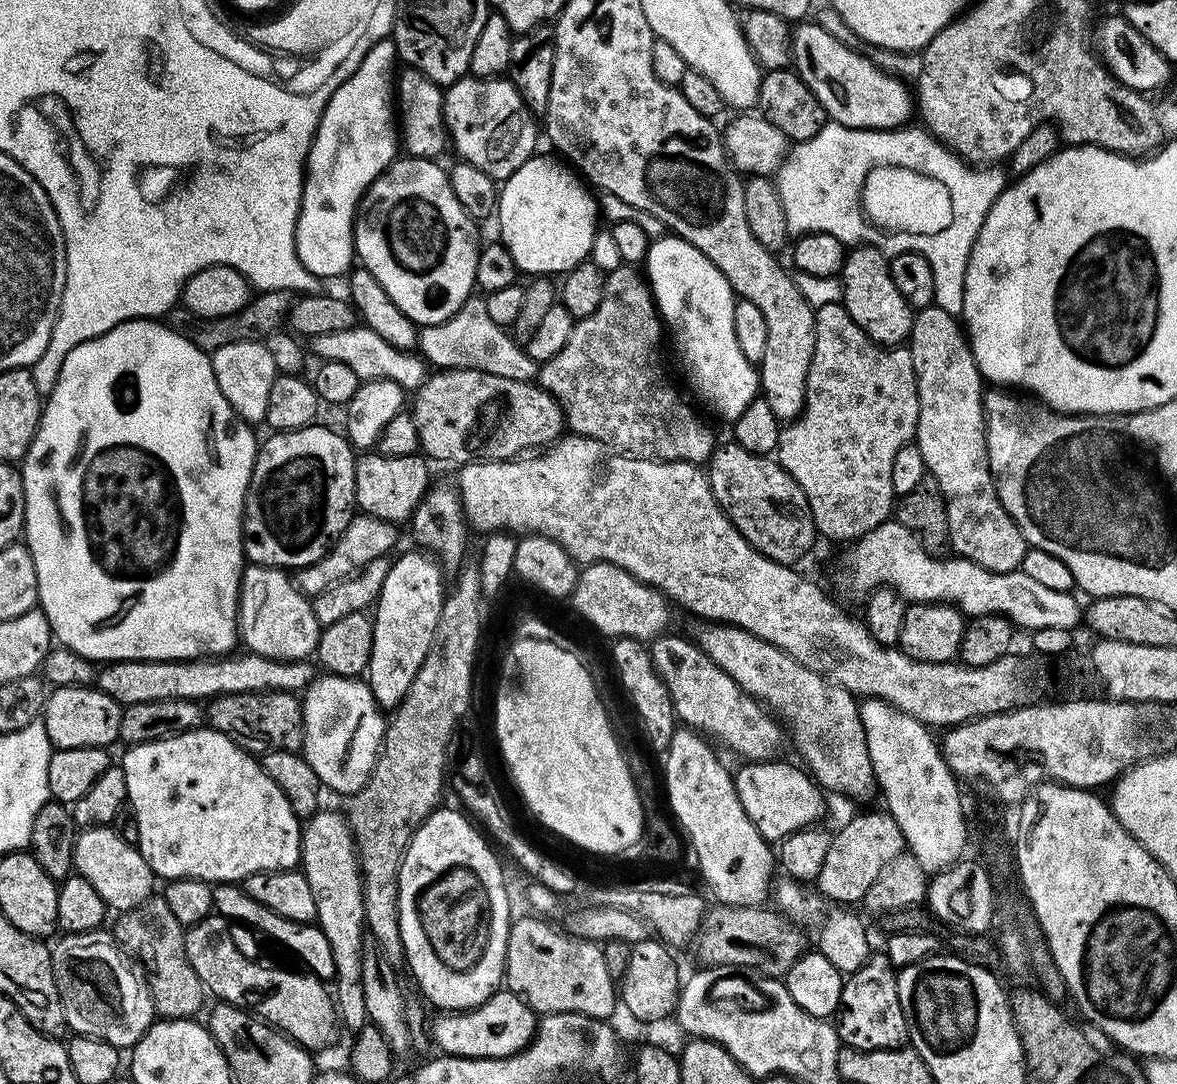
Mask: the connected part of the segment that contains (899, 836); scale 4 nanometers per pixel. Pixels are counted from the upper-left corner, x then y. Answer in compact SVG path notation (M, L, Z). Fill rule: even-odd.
M886 810L857 814L852 821L832 836L830 850L826 853L826 863L814 882L825 900L836 906L856 906L863 901L866 890L874 886L874 881L893 858L905 851L904 835L898 830L898 822Z

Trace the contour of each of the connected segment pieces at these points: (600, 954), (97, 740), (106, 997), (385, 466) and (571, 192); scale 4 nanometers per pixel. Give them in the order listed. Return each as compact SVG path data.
M527 914L508 925L504 978L507 991L521 996L537 1014L572 1011L607 1021L618 1012L618 984L606 970L604 949L595 940L559 932L547 919Z
M95 686L52 688L44 702L42 719L53 749L94 746L108 748L120 740L122 705Z
M104 930L61 935L55 941L57 944L51 945L54 982L73 1033L93 1036L110 1042L115 1048L128 1050L157 1019L156 1007L152 1005L147 979L137 971L121 945L109 933L108 936Z
M368 450L356 461L356 508L363 515L373 516L397 526L411 521L420 499L428 493L429 461L417 454L406 458L390 458L378 450Z
M533 155L513 176L503 181L498 192L499 239L506 250L510 250L517 273L529 272L532 278L548 278L553 275L551 272L566 274L571 268L585 263L592 255L592 243L598 231L598 200L595 195L592 197L593 189L586 186L585 181L567 163L540 155Z

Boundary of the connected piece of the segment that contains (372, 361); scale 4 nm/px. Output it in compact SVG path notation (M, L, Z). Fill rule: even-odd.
M357 326L350 330L334 330L330 334L313 336L310 340L310 348L320 355L321 361L329 360L330 362L342 362L358 374L360 381L366 380L389 380L394 382L398 387L405 390L415 390L424 383L429 375L430 368L423 356L415 351L403 352L390 342L385 342L374 330Z

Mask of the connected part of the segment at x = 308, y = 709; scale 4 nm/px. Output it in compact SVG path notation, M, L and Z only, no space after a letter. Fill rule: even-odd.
M320 674L313 679L312 683L304 689L302 693L302 718L304 719L304 747L302 754L306 762L310 762L310 767L314 769L314 774L318 774L321 785L332 792L348 792L355 794L364 787L365 782L370 778L370 774L376 765L376 759L380 756L380 747L384 745L384 729L386 727L386 716L380 707L376 704L374 694L368 689L367 683L363 679L353 678L351 676L333 676L331 674Z

